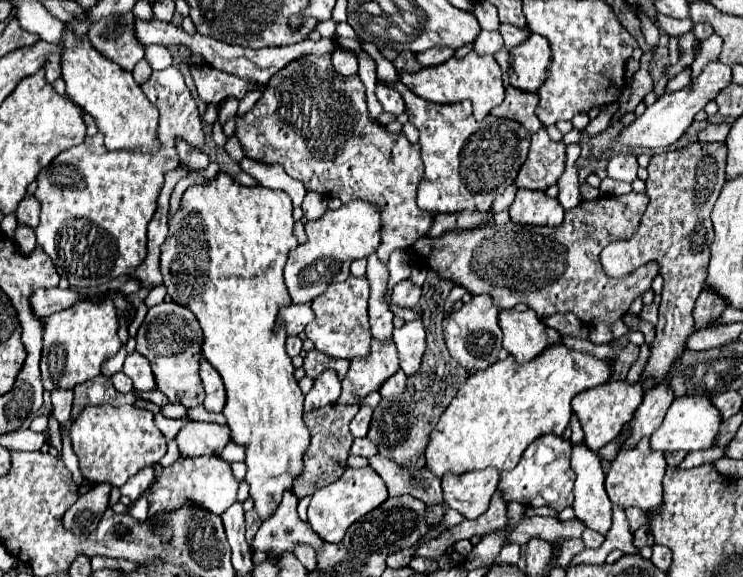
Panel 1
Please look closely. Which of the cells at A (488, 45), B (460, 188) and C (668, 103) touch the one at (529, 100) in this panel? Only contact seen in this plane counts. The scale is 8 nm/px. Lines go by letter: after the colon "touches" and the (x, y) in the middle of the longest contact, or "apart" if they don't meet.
A: apart
B: touches (514, 119)
C: apart

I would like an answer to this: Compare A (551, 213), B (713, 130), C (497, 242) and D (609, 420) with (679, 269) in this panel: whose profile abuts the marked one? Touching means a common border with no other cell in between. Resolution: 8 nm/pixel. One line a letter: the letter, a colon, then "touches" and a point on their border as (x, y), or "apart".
A: apart
B: touches (711, 142)
C: touches (626, 240)
D: touches (640, 387)

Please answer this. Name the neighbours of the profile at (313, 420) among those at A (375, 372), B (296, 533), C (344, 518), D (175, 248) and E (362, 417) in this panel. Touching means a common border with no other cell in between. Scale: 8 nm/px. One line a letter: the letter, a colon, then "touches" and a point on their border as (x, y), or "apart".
A: touches (347, 405)
B: touches (294, 495)
C: touches (331, 483)
D: touches (304, 450)
E: touches (350, 422)

